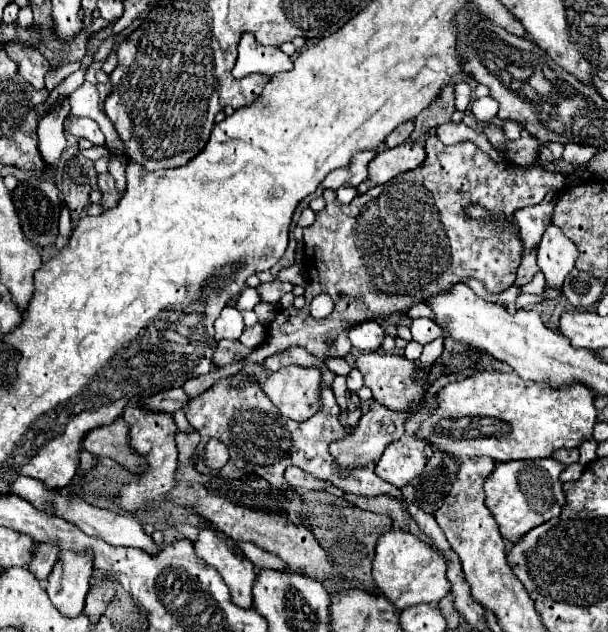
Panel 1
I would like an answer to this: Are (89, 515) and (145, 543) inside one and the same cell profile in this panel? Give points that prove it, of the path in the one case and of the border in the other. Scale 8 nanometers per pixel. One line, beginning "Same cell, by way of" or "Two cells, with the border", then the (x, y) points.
Same cell, by way of (116, 531)

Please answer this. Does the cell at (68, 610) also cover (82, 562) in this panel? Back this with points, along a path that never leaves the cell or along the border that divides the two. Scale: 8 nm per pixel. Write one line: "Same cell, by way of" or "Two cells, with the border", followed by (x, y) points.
Same cell, by way of (74, 601)

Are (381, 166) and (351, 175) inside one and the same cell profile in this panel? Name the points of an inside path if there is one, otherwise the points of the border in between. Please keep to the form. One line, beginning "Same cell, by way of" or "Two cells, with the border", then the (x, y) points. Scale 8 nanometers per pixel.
Two cells, with the border (357, 188), (360, 183), (367, 179), (370, 161), (375, 159), (376, 155), (381, 153), (384, 147)

